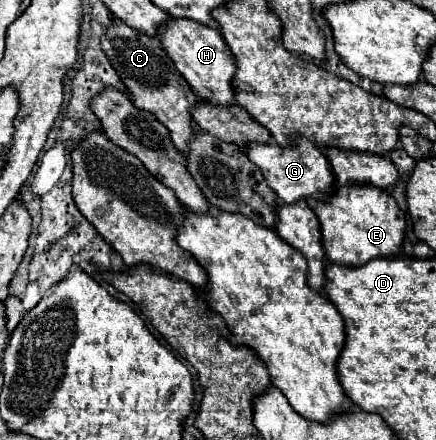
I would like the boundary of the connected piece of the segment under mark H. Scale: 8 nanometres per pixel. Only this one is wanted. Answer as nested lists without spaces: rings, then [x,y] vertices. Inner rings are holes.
[[[171,18],[165,26],[163,32],[159,34],[159,40],[169,54],[169,58],[175,62],[175,68],[183,74],[183,78],[193,86],[195,94],[211,102],[213,106],[231,106],[235,98],[235,90],[231,86],[231,80],[235,76],[237,64],[235,56],[227,48],[223,34],[217,26],[201,26],[195,20],[181,20],[181,18]]]

